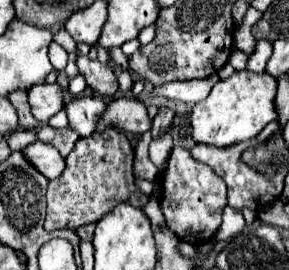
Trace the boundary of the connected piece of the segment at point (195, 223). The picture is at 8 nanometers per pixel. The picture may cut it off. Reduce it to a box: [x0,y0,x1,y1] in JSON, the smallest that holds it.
[159,146,227,246]

